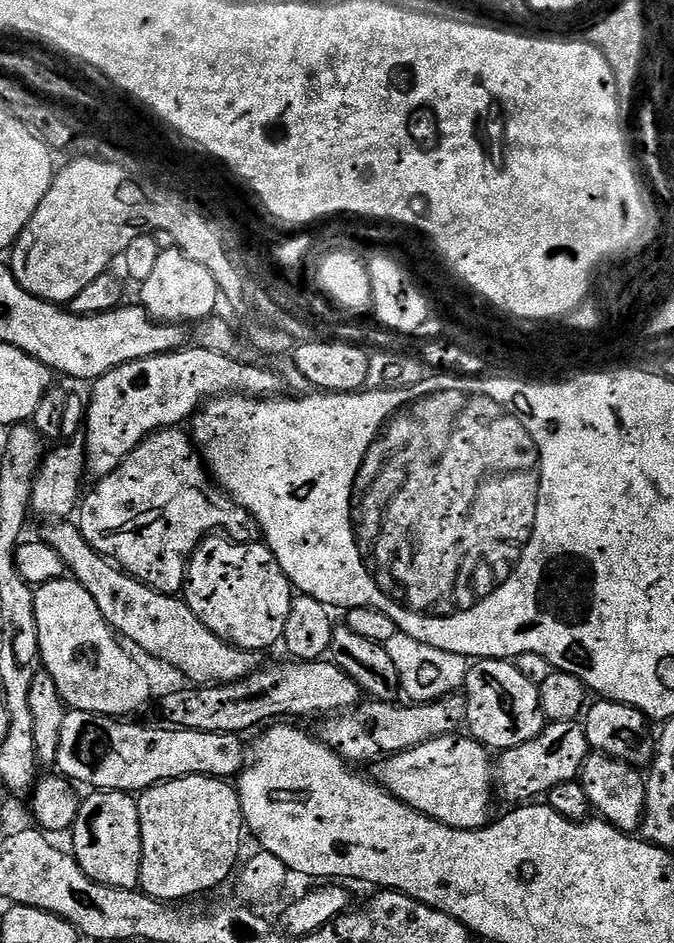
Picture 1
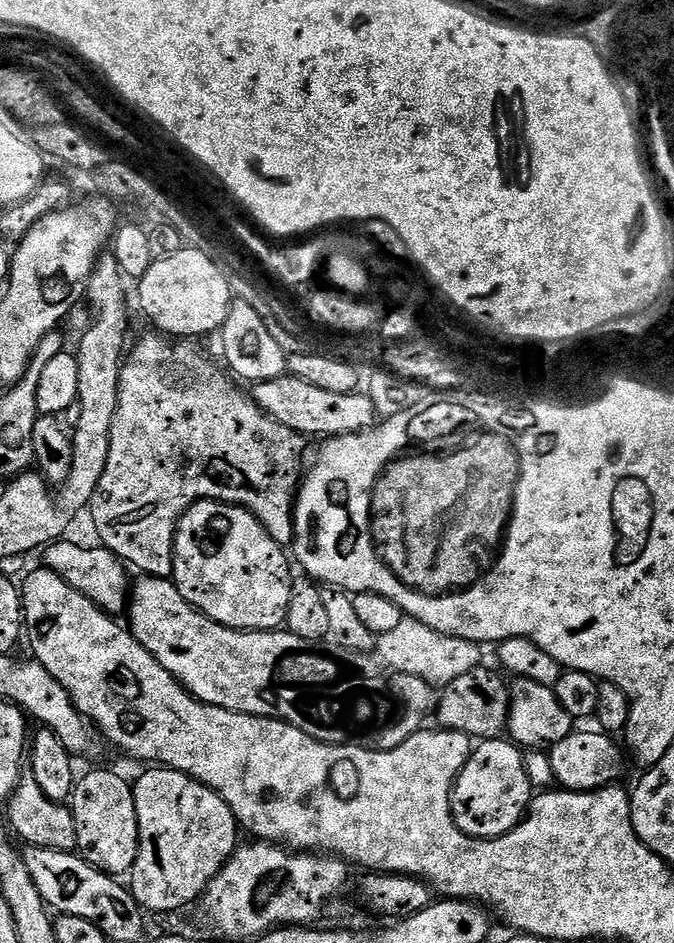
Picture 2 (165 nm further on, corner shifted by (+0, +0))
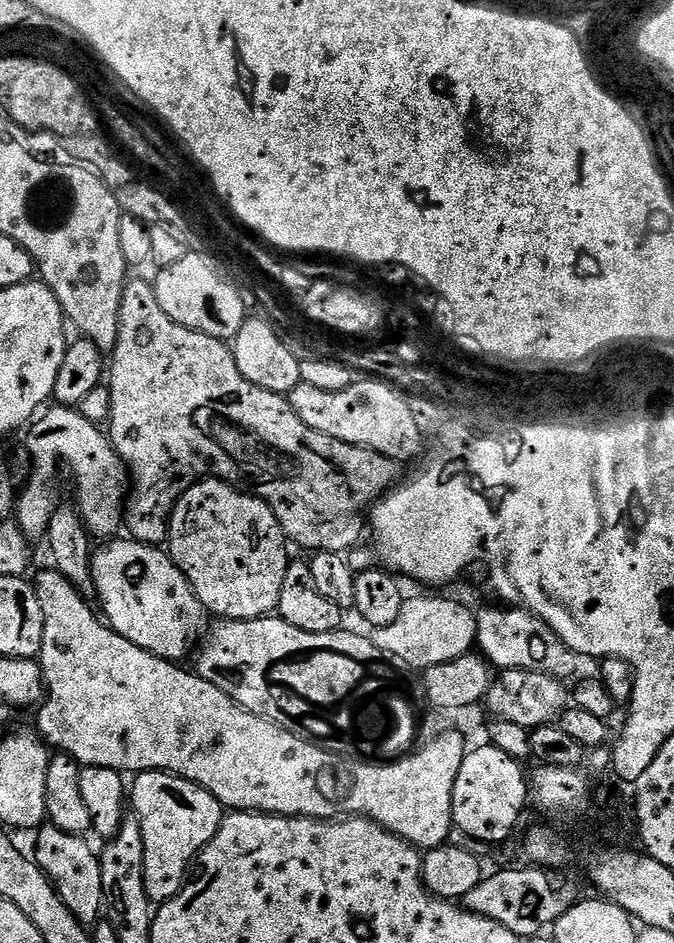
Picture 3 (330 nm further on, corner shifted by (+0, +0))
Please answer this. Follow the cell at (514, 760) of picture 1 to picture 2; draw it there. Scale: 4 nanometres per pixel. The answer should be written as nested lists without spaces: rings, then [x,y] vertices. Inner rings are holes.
[[[501,738],[477,743],[466,766],[457,776],[452,790],[452,817],[456,820],[456,828],[462,830],[462,834],[479,840],[493,840],[496,836],[502,836],[523,821],[533,792],[524,769],[524,752],[511,739]]]

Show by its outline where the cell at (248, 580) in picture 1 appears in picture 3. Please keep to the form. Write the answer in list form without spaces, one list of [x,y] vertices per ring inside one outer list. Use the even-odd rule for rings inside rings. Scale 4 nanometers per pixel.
[[[209,478],[207,480],[199,480],[197,484],[190,486],[190,490],[186,490],[182,494],[180,501],[174,506],[172,518],[168,521],[166,551],[168,555],[171,556],[173,562],[178,566],[178,570],[182,570],[182,574],[190,582],[194,594],[200,599],[201,609],[203,609],[205,613],[213,612],[213,617],[216,618],[226,620],[257,620],[263,616],[273,615],[280,607],[282,582],[286,578],[286,570],[290,563],[290,555],[288,556],[287,547],[289,548],[289,545],[286,543],[285,534],[280,529],[278,518],[272,513],[270,506],[266,502],[262,502],[256,496],[241,490],[239,487],[233,486],[227,480]]]

